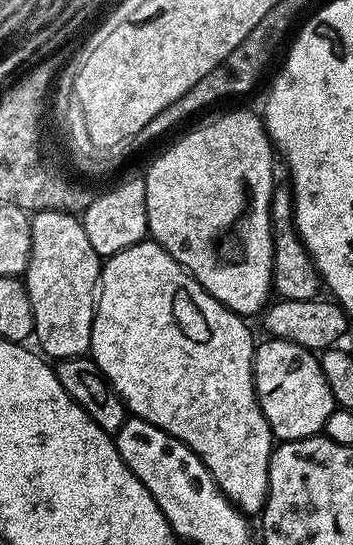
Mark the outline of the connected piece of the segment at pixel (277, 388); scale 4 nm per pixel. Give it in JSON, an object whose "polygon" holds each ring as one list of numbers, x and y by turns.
{"polygon":[[266,337,254,348,254,392,275,440,307,439,325,428,336,404,319,356,292,341]]}

